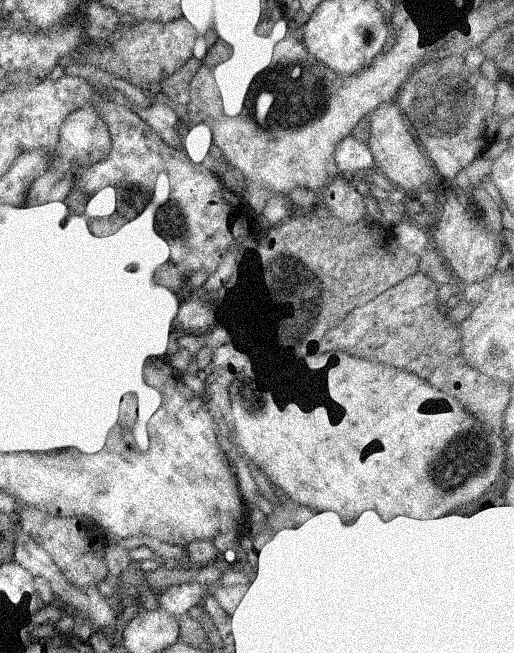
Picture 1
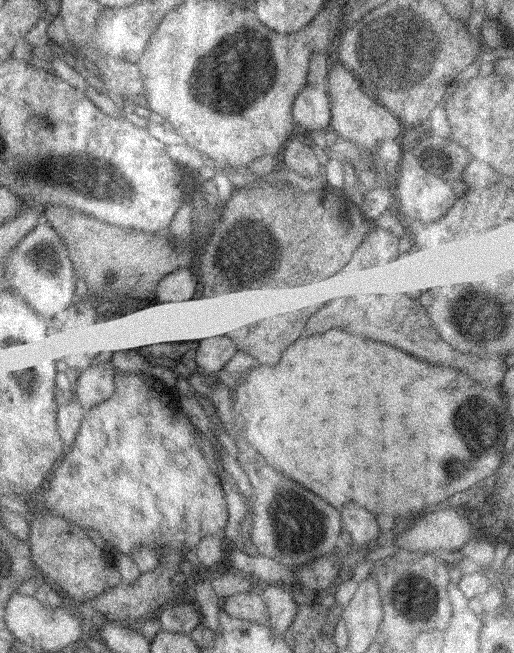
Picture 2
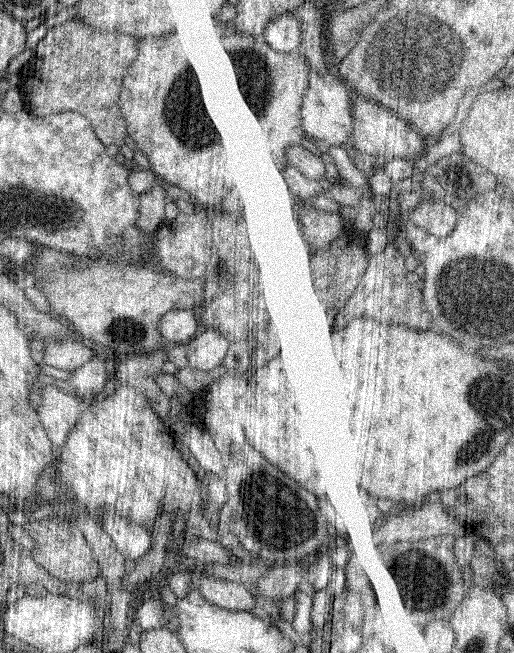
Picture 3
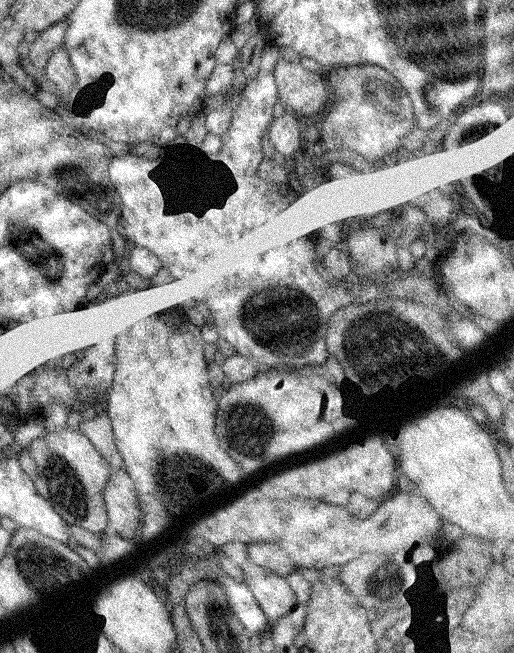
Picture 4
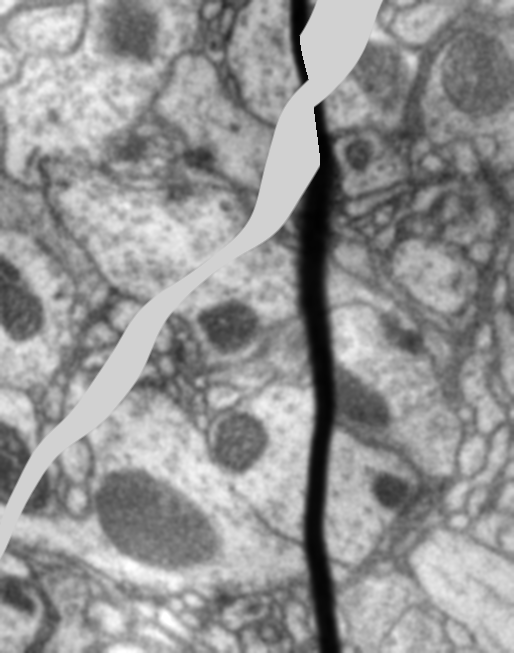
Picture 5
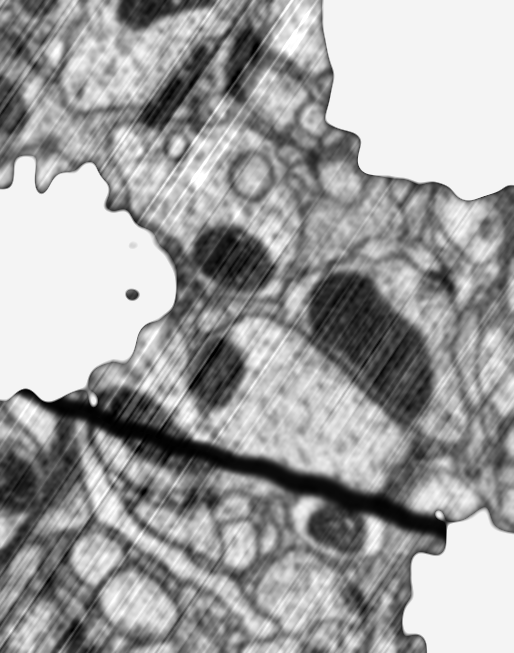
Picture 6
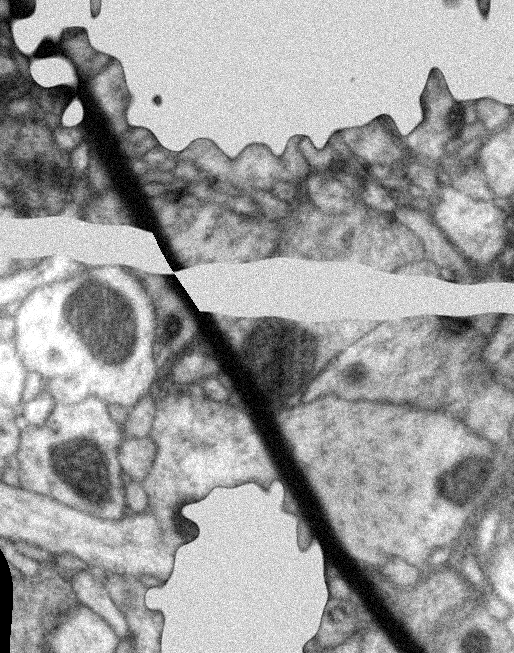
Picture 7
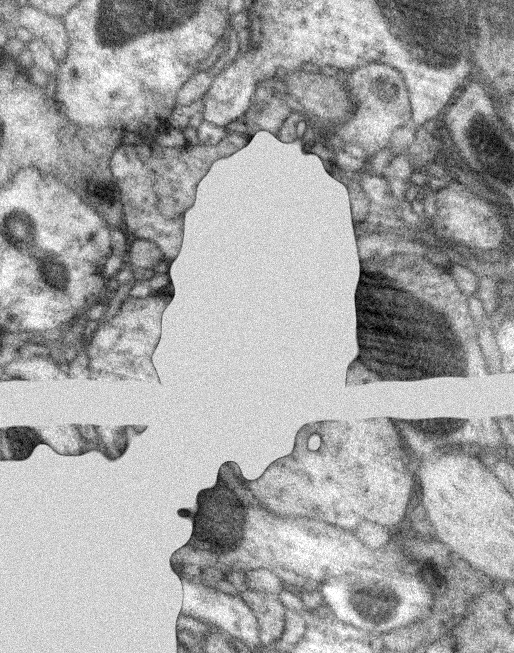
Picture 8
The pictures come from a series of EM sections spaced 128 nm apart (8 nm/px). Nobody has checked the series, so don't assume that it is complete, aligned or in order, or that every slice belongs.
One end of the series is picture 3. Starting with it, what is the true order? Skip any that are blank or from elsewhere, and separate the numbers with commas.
3, 2, 1, 7, 5, 6, 8, 4

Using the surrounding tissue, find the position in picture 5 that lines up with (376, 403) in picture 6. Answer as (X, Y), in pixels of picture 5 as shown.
(356, 452)

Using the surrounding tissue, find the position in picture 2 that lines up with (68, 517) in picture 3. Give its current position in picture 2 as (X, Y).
(72, 517)

